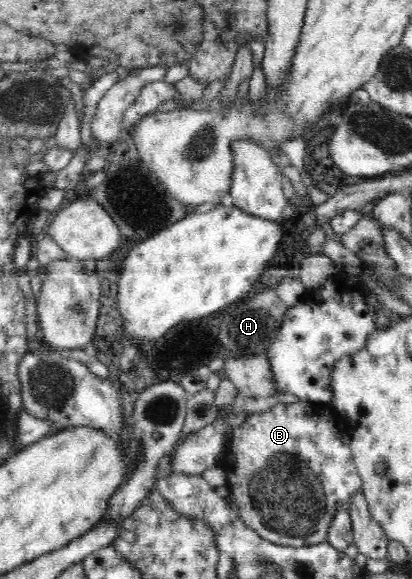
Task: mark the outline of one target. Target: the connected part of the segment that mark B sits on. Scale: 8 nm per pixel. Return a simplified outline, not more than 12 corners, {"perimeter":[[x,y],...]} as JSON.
{"perimeter":[[277,403],[218,466],[264,540],[326,541],[363,482],[332,404]]}

